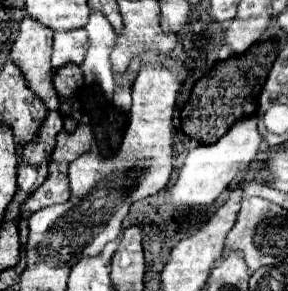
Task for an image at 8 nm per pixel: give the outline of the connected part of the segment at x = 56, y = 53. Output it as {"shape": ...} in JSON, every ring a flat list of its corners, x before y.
{"shape":[[70,29,54,33,52,47,52,67,62,67,66,63,82,63,82,55,86,53,86,31]]}

